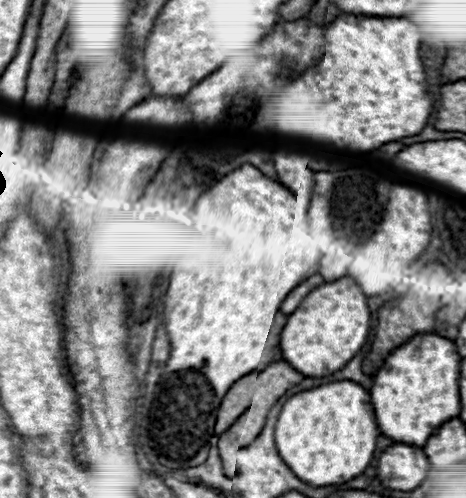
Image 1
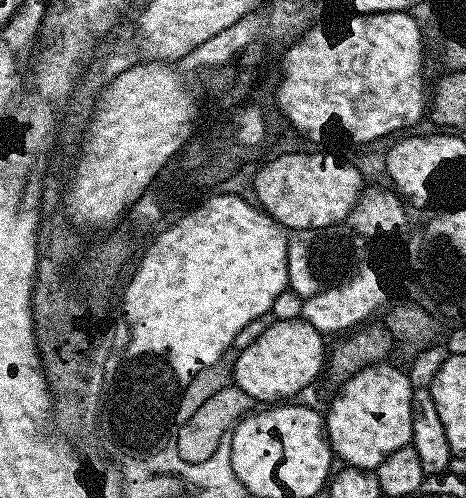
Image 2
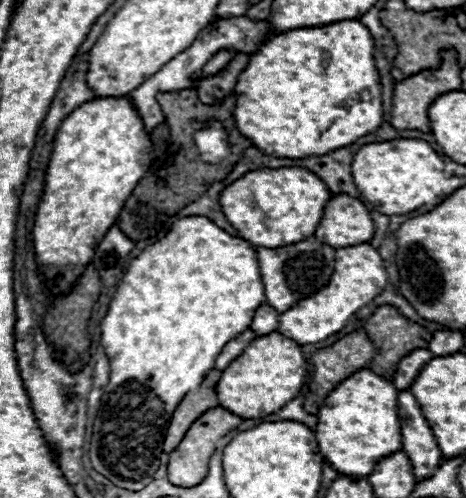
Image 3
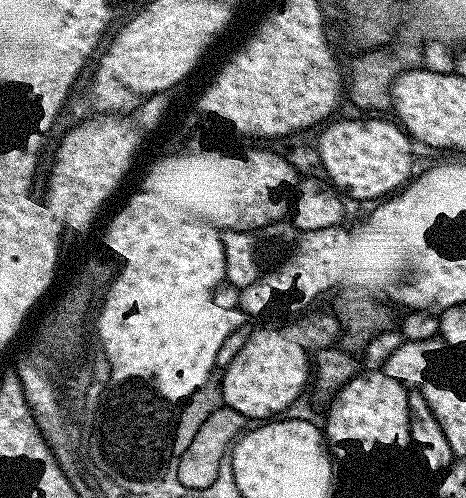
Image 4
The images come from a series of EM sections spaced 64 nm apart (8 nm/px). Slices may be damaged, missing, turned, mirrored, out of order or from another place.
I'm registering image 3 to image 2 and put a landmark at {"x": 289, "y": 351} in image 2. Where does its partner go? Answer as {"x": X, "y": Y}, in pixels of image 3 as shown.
{"x": 271, "y": 368}

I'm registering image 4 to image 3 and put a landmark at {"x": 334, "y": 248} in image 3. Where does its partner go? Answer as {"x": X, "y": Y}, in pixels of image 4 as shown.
{"x": 305, "y": 232}

